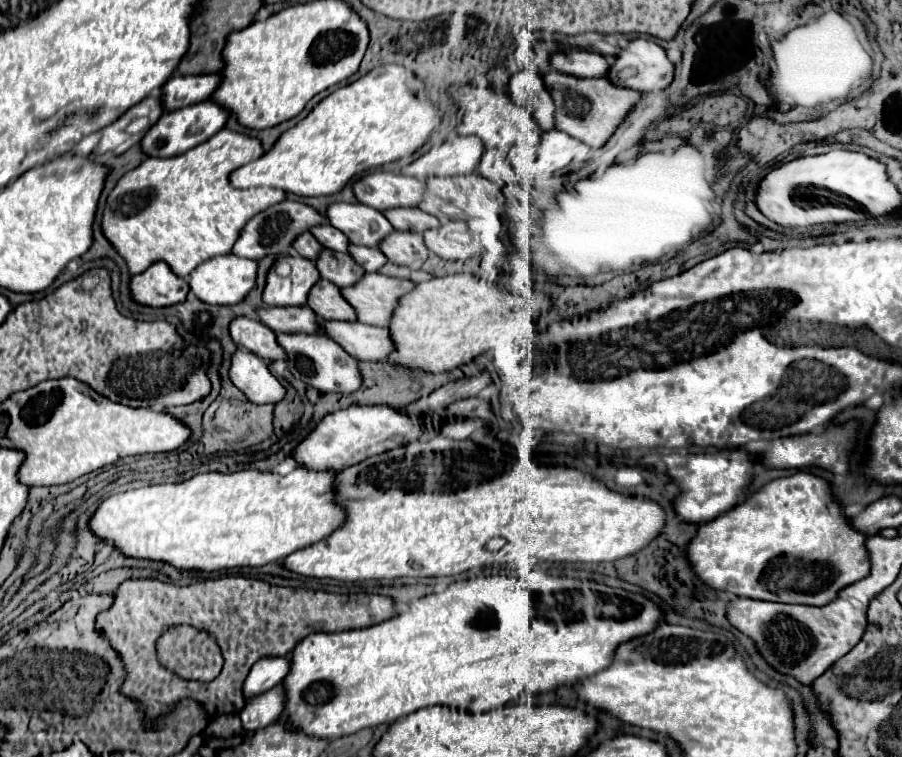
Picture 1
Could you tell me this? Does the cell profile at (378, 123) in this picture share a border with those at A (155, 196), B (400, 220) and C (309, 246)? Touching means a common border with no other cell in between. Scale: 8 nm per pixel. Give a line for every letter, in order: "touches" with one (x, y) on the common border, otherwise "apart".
A: touches (252, 186)
B: apart
C: apart

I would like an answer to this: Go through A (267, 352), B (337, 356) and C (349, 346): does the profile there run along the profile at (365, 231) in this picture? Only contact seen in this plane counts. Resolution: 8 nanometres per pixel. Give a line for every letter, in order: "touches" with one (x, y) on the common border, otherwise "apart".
A: apart
B: apart
C: apart

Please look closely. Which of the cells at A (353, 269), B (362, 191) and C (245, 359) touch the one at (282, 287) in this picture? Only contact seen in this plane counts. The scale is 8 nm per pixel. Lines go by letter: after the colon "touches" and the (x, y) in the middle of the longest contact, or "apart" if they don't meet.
A: touches (317, 269)
B: apart
C: apart

